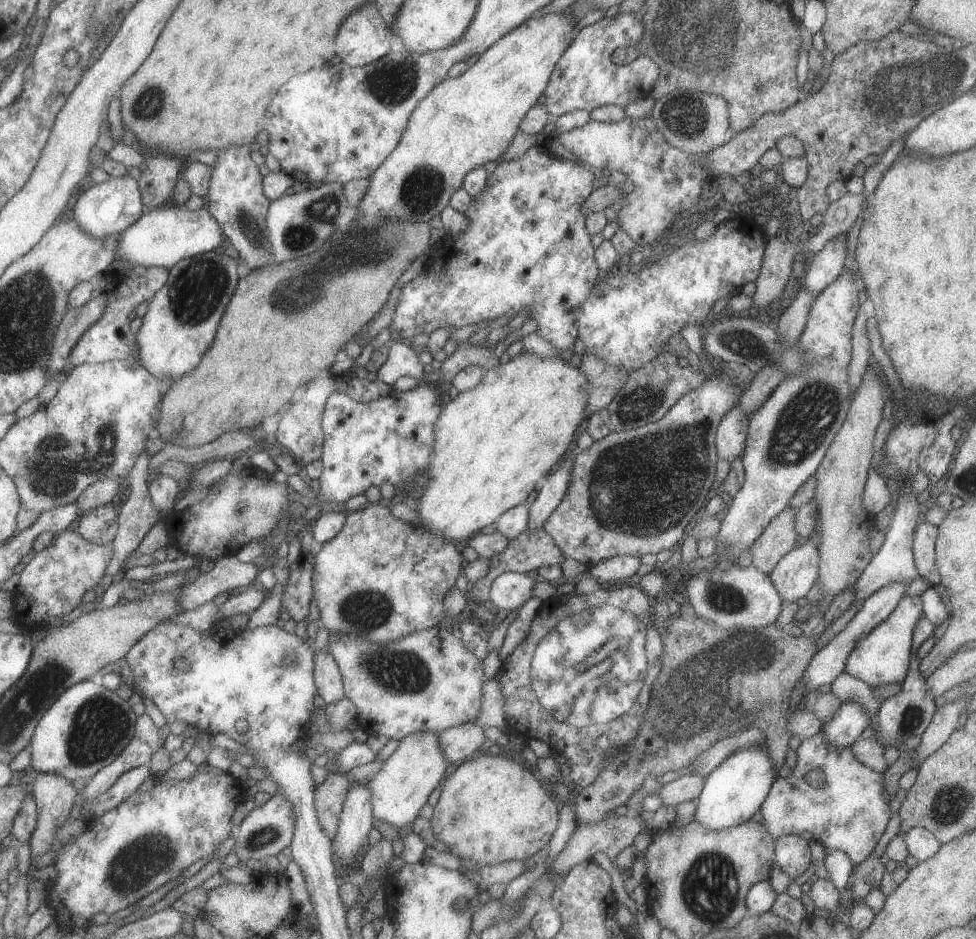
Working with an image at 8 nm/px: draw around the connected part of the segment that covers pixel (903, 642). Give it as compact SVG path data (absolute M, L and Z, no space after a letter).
M906 594L898 602L898 606L894 608L888 619L876 626L866 638L862 638L857 647L849 654L845 671L870 686L880 684L901 685L907 677L911 663L915 627L924 616L922 598Z

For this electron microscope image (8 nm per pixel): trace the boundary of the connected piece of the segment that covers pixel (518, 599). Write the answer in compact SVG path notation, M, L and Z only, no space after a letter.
M508 571L499 574L491 586L490 606L494 610L514 610L522 606L531 596L535 576Z

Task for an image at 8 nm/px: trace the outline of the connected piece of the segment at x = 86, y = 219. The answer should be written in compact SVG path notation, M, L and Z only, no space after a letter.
M132 175L111 177L88 189L83 195L77 197L73 203L75 218L82 224L82 228L96 238L106 238L112 234L122 234L130 226L138 224L144 216L146 208L142 192L141 181Z

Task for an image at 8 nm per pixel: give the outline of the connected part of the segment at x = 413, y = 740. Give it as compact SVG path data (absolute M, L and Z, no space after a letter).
M416 732L400 741L394 753L382 764L378 774L366 784L372 794L372 816L382 822L388 822L394 828L412 826L418 814L428 802L428 796L449 773L451 766L446 762L438 733Z

